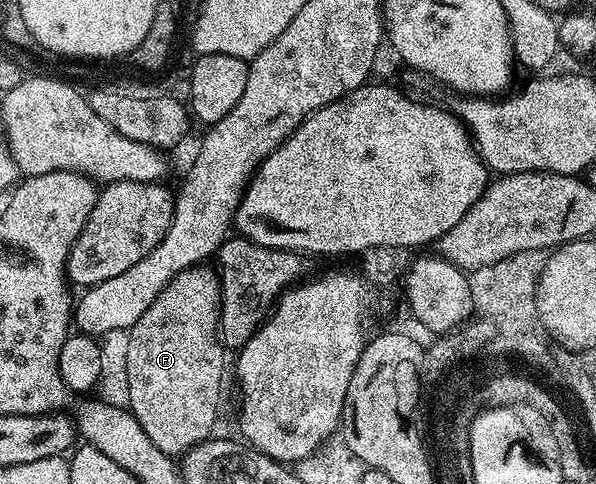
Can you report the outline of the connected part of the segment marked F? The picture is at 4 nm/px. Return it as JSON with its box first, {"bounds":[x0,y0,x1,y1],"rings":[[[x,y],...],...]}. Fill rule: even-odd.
{"bounds":[126,265,224,457],"rings":[[[199,265],[189,267],[180,272],[176,277],[172,277],[172,281],[168,281],[168,285],[156,297],[156,301],[152,301],[152,305],[148,305],[148,309],[144,309],[144,317],[140,317],[140,321],[136,321],[136,325],[132,325],[126,339],[126,399],[128,409],[136,417],[136,421],[140,421],[140,429],[144,429],[144,433],[148,433],[148,437],[152,441],[152,445],[156,445],[156,449],[160,449],[166,455],[171,457],[181,457],[187,451],[211,438],[215,434],[214,422],[218,419],[218,406],[222,403],[222,351],[224,352],[224,344],[218,334],[218,318],[222,315],[222,283],[218,280],[217,270],[210,265]]]}

